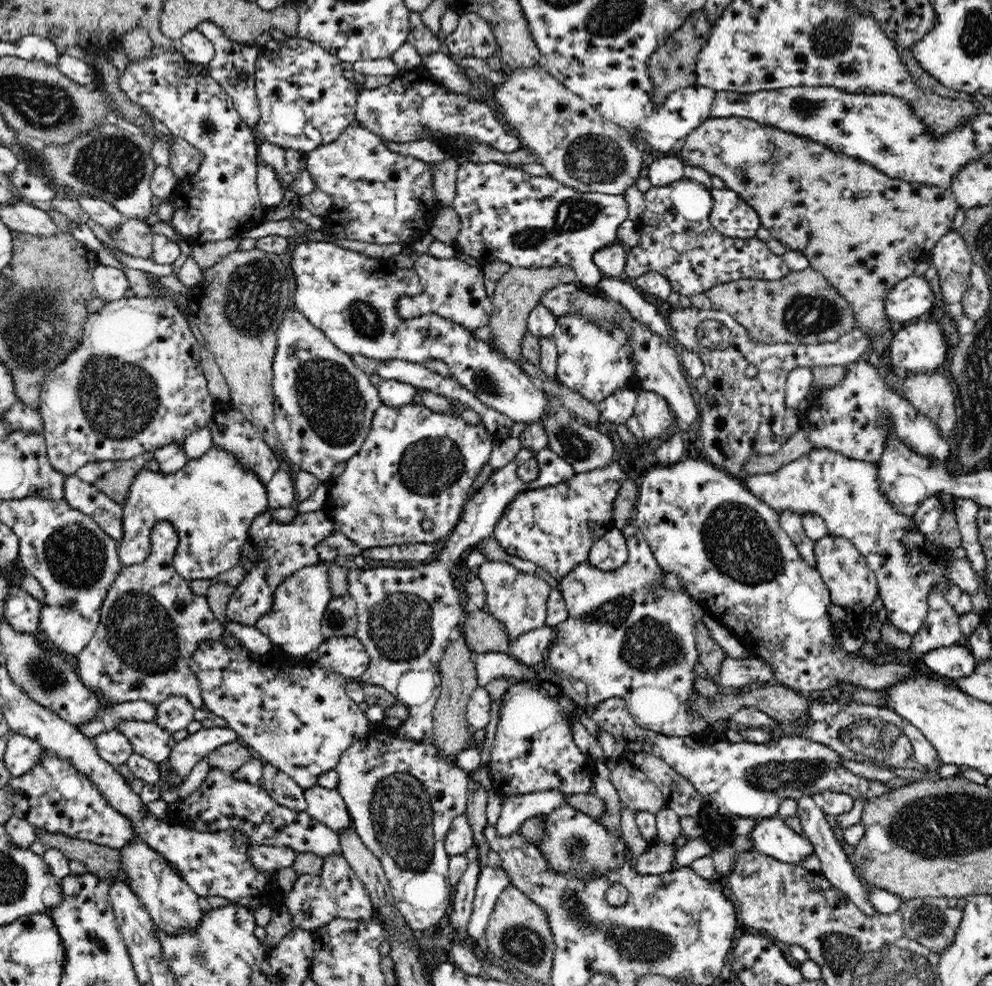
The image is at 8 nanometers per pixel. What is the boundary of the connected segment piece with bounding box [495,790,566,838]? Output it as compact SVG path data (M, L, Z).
M556 790L502 795L500 816L495 824L497 833L502 838L512 836L531 816L549 814L552 810L566 805L565 796L564 792Z

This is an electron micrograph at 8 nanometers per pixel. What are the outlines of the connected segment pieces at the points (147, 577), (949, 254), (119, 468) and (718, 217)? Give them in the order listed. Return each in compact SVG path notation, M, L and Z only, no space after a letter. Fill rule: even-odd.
M160 522L153 529L152 554L141 564L123 566L108 589L101 608L99 628L76 657L74 663L80 680L105 702L118 704L126 701L145 700L154 706L160 705L168 696L183 696L194 708L206 709L202 689L191 669L192 653L200 642L220 639L225 632L209 607L206 596L191 591L188 581L179 575L173 566L173 557L178 548L178 533L168 522Z
M952 229L934 245L931 260L940 277L940 290L944 308L956 321L964 318L962 300L971 283L971 266L974 263L965 239Z
M139 459L115 461L114 468L103 474L92 486L108 496L110 500L122 504L126 500L132 480L145 467Z
M712 188L710 192L714 199L709 216L712 226L728 238L753 238L761 226L760 217L755 209L729 188Z

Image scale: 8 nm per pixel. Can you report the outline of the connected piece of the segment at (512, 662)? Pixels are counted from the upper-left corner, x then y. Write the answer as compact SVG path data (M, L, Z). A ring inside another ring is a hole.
M509 652L477 653L474 656L477 670L478 689L483 692L484 686L495 679L514 680L536 677L533 668L518 661Z

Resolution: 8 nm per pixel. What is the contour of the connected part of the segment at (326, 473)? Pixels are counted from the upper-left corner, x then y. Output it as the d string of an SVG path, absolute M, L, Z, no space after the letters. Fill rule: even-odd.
M290 308L284 312L273 358L274 426L278 440L294 464L314 474L320 483L330 484L334 464L354 457L364 444L372 426L376 408L383 404L377 389L364 371L354 365L351 355L342 352L300 311Z

